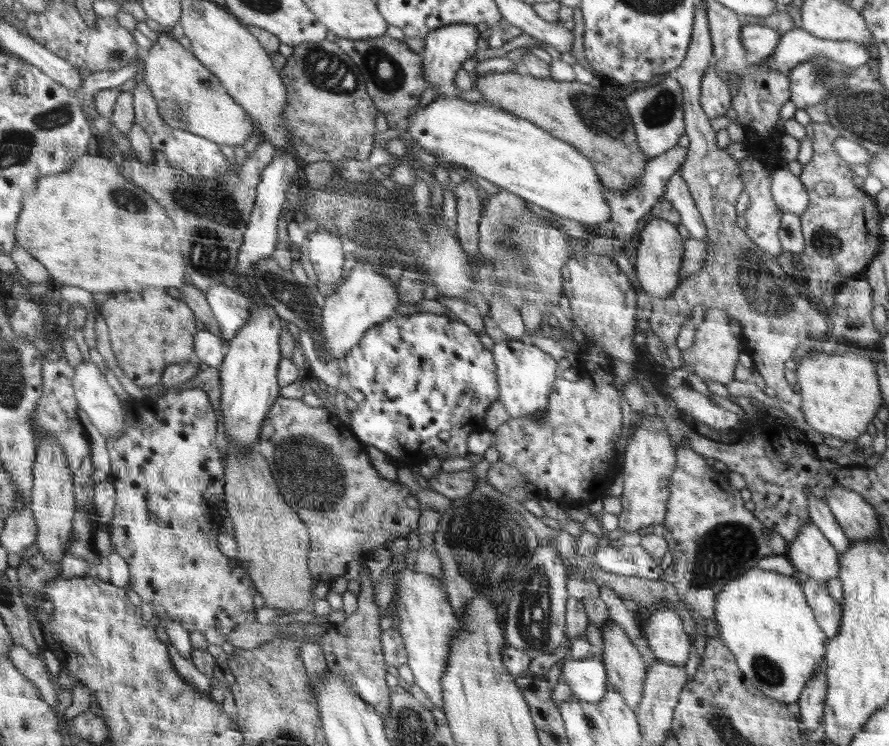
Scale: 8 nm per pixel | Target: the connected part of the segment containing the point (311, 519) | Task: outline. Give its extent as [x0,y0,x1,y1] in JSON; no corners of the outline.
[258,396,420,587]

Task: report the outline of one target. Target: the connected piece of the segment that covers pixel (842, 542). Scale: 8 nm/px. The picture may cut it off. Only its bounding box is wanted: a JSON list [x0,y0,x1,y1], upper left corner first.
[808,498,852,555]

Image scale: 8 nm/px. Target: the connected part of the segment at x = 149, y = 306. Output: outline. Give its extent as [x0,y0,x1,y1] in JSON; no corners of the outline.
[100,287,202,391]

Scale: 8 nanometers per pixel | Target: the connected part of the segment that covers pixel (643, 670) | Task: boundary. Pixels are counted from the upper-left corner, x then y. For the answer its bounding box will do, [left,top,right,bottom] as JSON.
[602,620,647,711]

